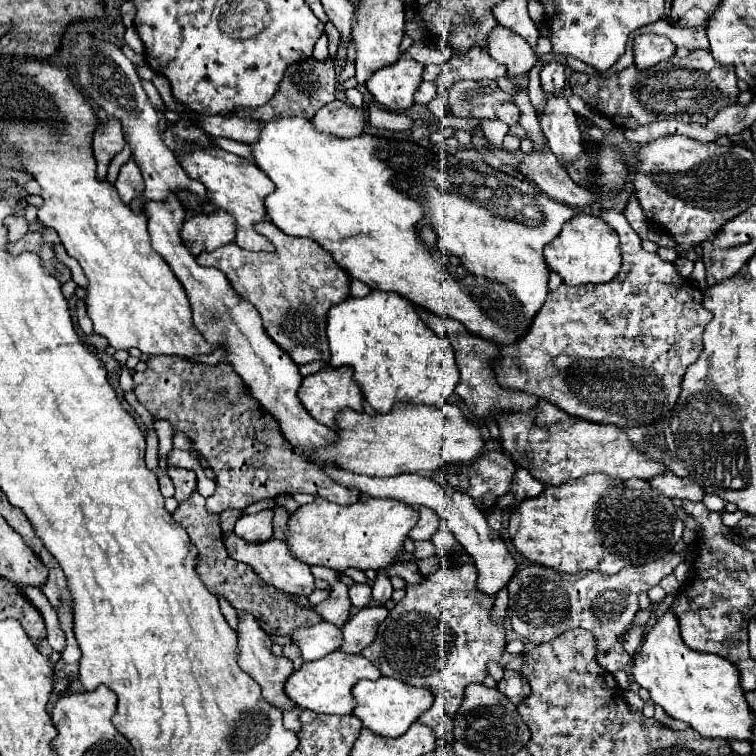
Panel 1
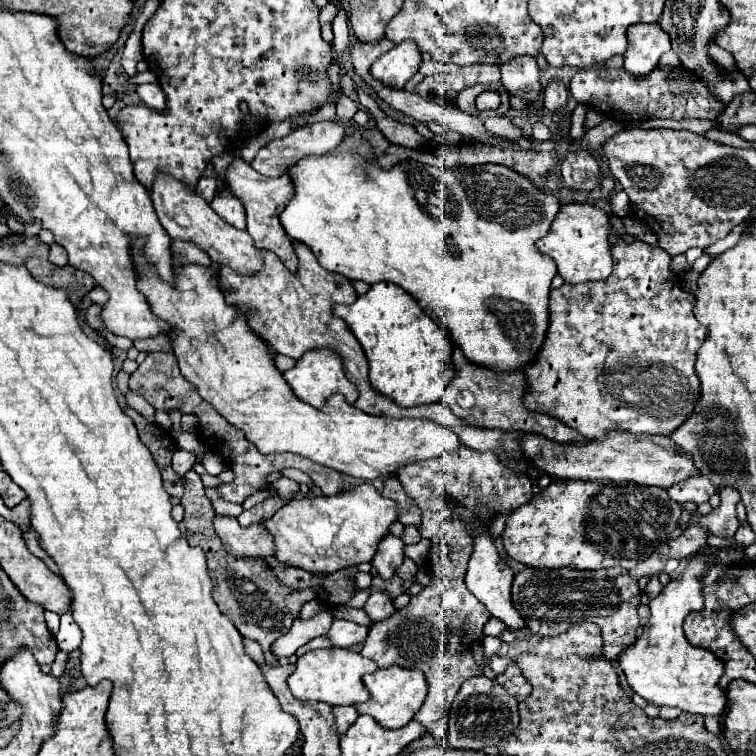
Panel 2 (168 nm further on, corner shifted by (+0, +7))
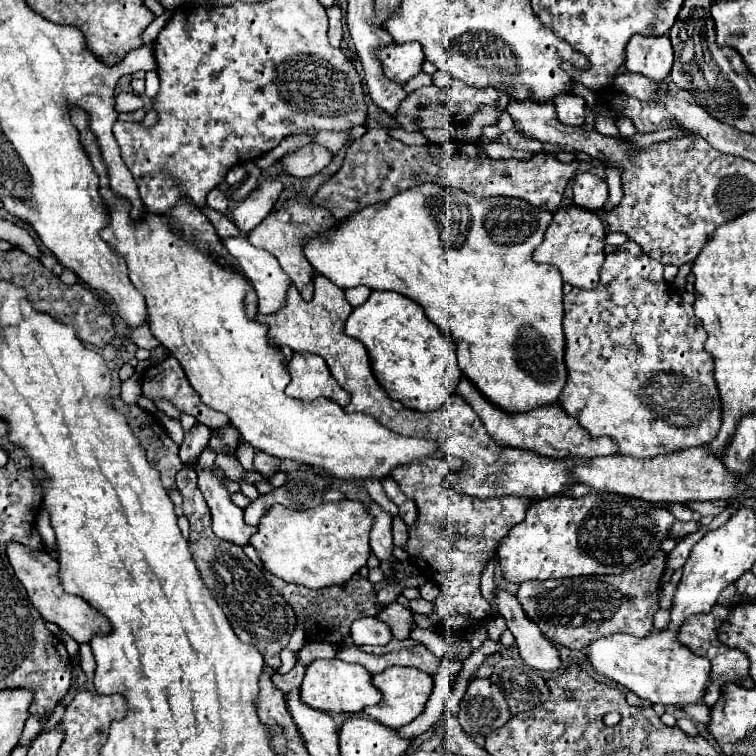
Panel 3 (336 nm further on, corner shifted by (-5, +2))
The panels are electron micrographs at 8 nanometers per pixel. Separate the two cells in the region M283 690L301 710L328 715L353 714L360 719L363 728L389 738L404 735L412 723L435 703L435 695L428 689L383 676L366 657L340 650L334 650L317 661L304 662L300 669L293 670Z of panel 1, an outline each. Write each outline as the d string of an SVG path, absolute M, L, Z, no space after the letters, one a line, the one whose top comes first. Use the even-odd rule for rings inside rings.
M334 650L317 661L304 662L297 671L293 670L285 681L285 694L289 700L303 709L309 709L314 713L328 715L349 715L355 708L355 700L352 696L352 688L360 679L375 680L383 675L378 667L368 661L361 654L348 654L340 650Z
M386 676L375 680L360 679L351 693L355 700L352 714L360 719L363 728L389 738L404 735L412 723L419 720L420 715L435 703L435 695L428 689L407 685L401 680Z

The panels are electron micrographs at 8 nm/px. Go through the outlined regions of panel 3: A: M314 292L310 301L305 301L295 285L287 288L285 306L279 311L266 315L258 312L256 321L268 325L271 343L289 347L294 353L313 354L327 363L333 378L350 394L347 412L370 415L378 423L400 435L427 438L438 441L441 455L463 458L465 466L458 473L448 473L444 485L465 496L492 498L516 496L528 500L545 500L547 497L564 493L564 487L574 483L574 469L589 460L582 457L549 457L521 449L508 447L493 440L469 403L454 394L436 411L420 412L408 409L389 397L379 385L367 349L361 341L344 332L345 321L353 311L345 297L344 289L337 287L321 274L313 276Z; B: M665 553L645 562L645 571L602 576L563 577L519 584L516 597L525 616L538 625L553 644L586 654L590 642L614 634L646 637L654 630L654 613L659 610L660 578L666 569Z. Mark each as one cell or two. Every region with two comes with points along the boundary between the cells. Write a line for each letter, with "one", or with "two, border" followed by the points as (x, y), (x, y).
A: one
B: one

